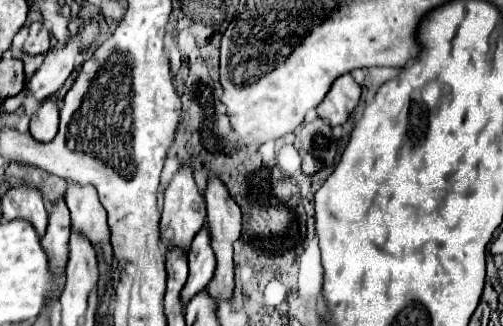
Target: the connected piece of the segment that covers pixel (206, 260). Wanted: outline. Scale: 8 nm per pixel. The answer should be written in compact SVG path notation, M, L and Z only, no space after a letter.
M203 226L195 234L191 248L187 252L187 258L189 258L189 278L183 288L185 304L187 304L189 296L195 296L195 292L199 292L199 288L205 288L209 284L209 280L213 278L213 272L215 272L215 252L211 248L211 234L209 234L207 226Z

